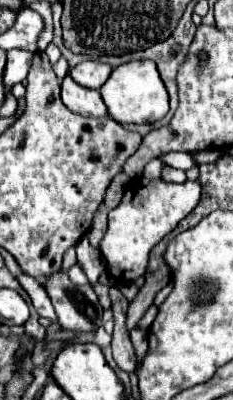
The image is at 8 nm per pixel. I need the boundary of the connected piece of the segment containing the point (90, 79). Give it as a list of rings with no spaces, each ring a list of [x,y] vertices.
[[[87,60],[87,62],[77,64],[69,74],[71,74],[71,78],[73,78],[77,84],[81,84],[81,86],[85,86],[85,88],[95,88],[95,90],[99,90],[99,88],[107,82],[111,70],[113,70],[113,68],[111,68],[109,64],[101,64],[101,62],[91,62],[91,60]]]

